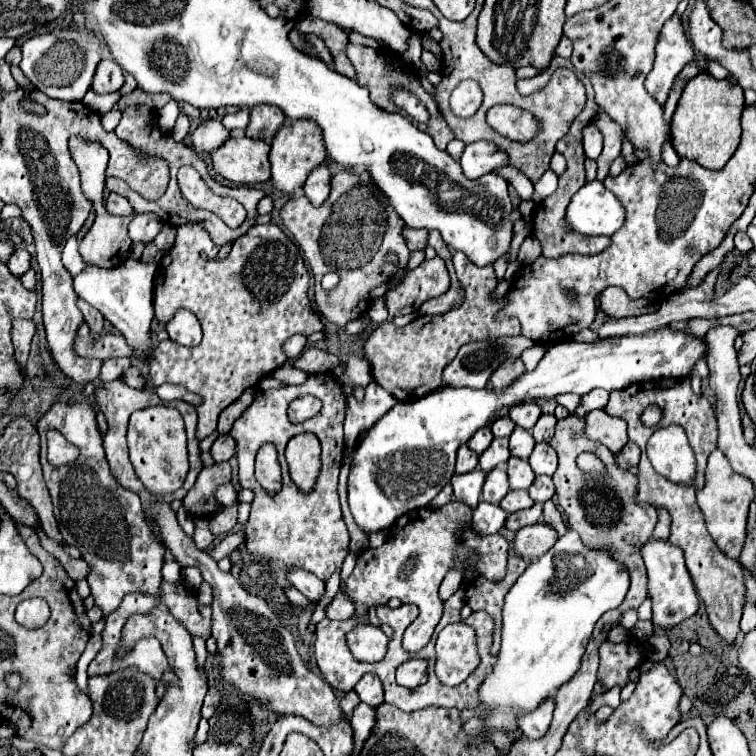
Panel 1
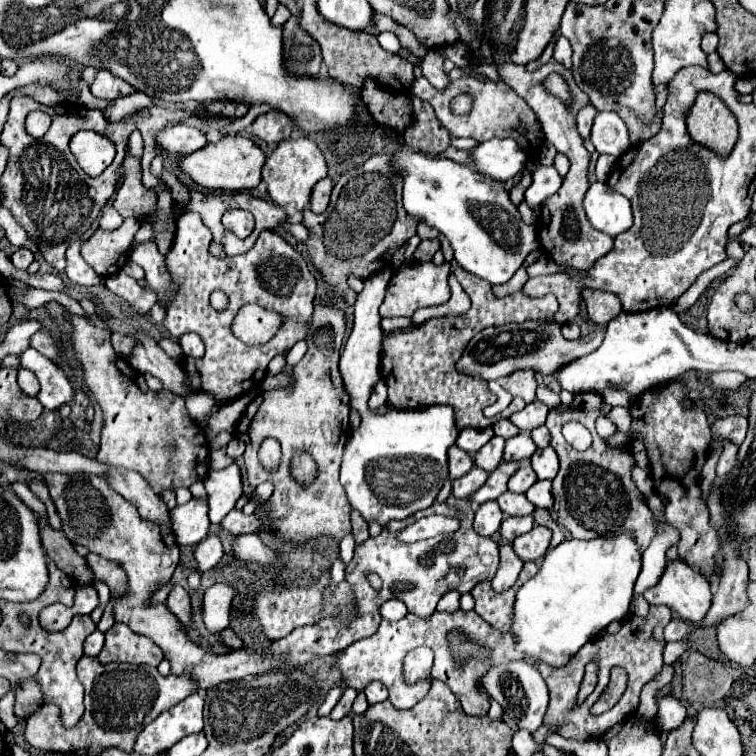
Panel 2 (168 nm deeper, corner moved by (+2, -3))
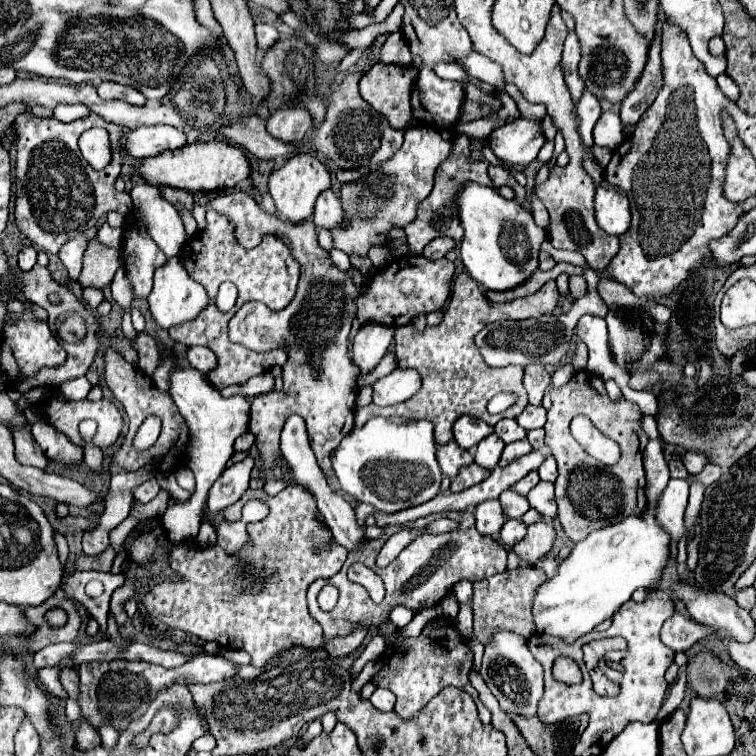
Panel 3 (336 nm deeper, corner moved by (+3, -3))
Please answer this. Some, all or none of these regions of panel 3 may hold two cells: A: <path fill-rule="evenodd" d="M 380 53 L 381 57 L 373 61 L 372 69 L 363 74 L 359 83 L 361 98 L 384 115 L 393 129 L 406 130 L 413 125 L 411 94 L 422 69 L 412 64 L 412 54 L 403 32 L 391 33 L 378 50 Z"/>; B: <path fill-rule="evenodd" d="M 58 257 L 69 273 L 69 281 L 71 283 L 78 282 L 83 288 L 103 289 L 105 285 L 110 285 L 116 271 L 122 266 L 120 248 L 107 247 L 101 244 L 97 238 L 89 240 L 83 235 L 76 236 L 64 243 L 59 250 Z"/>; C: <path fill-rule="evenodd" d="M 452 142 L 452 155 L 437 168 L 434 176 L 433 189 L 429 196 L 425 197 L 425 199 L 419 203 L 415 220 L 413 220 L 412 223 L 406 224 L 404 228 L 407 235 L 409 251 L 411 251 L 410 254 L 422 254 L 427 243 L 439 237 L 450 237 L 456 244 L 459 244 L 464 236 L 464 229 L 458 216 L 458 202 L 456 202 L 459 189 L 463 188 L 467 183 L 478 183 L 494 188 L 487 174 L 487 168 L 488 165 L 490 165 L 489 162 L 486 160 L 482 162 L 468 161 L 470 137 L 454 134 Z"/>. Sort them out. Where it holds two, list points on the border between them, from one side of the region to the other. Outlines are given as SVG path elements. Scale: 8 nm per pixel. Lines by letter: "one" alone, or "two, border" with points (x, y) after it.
A: two, border (377, 60), (398, 65), (412, 64)
B: two, border (90, 240), (82, 257), (77, 281)
C: one

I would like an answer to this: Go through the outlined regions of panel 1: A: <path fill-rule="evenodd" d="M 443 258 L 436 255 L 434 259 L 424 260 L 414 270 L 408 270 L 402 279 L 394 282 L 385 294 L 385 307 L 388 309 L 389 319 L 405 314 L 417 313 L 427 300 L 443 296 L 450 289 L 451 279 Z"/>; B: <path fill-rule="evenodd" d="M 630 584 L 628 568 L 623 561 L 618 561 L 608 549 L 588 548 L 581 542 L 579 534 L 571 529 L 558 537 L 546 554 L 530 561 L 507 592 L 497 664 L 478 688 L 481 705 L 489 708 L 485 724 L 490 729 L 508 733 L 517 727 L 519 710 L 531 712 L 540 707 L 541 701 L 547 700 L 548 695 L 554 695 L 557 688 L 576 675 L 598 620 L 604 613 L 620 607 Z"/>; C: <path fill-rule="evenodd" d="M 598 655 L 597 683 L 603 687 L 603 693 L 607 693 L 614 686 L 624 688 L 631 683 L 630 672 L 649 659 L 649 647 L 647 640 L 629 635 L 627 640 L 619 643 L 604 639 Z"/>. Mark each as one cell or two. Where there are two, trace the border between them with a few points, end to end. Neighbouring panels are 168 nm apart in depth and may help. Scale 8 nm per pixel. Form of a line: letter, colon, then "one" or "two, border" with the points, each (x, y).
A: one
B: one
C: one

